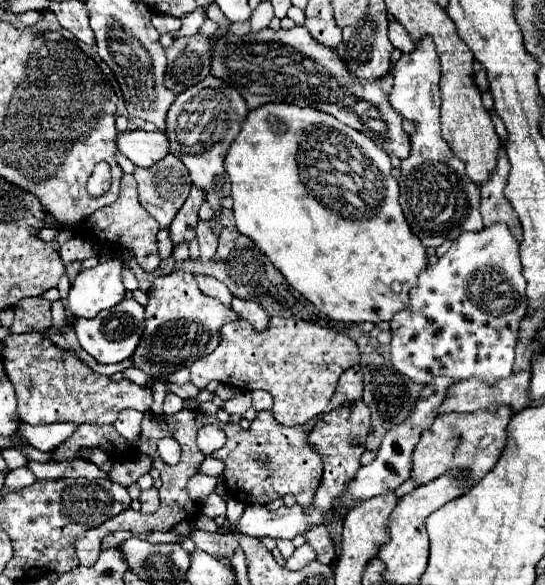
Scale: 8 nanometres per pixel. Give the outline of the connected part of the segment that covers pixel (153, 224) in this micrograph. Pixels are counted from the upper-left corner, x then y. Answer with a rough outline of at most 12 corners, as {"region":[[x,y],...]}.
{"region":[[124,175],[118,199],[86,221],[96,243],[126,247],[154,271],[158,221]]}

